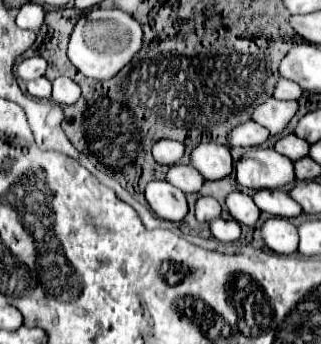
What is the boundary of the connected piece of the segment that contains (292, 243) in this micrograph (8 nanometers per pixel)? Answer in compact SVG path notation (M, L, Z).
M272 217L262 227L262 237L266 245L282 255L290 255L298 251L298 229L288 219Z

